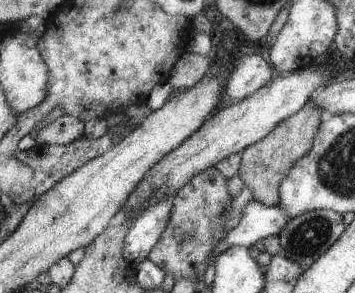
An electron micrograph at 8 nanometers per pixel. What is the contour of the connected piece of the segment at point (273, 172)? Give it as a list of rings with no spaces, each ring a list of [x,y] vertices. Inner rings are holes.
[[[308,101],[296,114],[278,122],[264,138],[251,143],[240,151],[241,160],[237,174],[242,178],[243,184],[252,192],[254,200],[265,206],[280,203],[281,179],[285,177],[293,163],[298,161],[301,155],[308,153],[310,146],[313,145],[313,139],[321,125],[320,113],[322,110]]]

